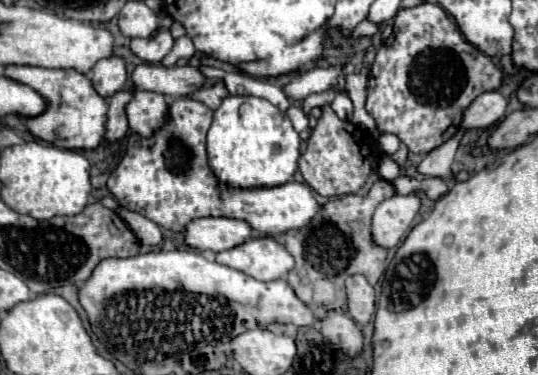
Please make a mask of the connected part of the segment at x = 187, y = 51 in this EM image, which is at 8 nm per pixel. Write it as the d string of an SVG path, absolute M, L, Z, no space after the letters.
M181 36L175 40L175 46L173 50L163 58L163 66L175 66L179 58L193 58L195 54L195 48L193 48L193 42L187 38L187 36Z

